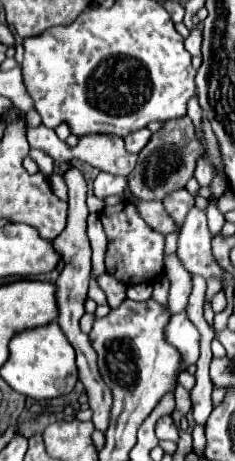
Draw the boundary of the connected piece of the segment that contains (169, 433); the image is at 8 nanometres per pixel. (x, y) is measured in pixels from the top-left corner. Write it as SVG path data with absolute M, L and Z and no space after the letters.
M163 415L159 421L157 421L157 437L159 439L167 439L167 441L179 441L179 429L177 429L177 425L175 425L175 421L173 421L173 417L171 415Z

